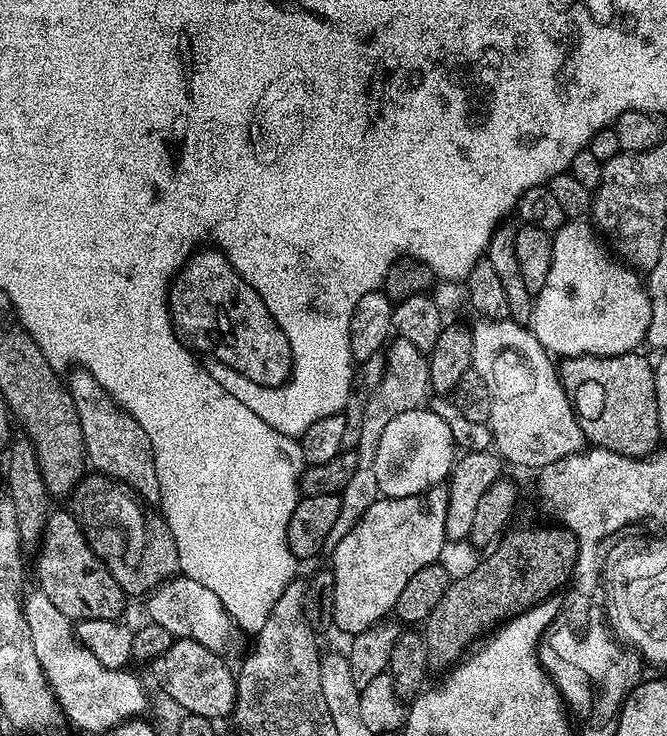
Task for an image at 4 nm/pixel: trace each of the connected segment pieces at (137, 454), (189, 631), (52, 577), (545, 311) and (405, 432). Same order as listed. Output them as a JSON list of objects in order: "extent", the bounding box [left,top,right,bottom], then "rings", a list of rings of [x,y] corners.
[{"extent":[66,368,159,505],"rings":[[[85,368],[69,371],[66,383],[70,398],[74,398],[74,410],[78,410],[78,422],[82,422],[84,454],[87,463],[91,467],[93,464],[96,467],[93,469],[99,475],[120,481],[145,505],[159,505],[158,474],[154,466],[152,443],[146,430],[142,430],[138,422],[134,422],[134,418],[125,408],[119,408],[114,403],[111,394],[100,385],[98,378],[94,378],[94,374],[90,374]]]},{"extent":[147,574,234,653],"rings":[[[177,574],[171,580],[166,580],[148,593],[147,619],[153,624],[162,626],[162,630],[170,630],[170,634],[177,640],[193,640],[202,646],[206,646],[211,652],[223,653],[228,639],[234,633],[232,619],[224,604],[214,594],[214,590],[206,590],[202,582],[194,582],[194,578],[183,574]]]},{"extent":[36,511,126,620],"rings":[[[49,511],[36,554],[36,580],[40,583],[37,584],[39,591],[44,592],[46,598],[54,602],[55,608],[66,614],[68,620],[118,620],[125,615],[123,612],[126,597],[122,586],[114,582],[114,574],[106,570],[102,558],[98,558],[94,550],[90,550],[84,532],[72,517],[71,511]]]},{"extent":[530,219,650,358],"rings":[[[566,219],[552,236],[552,261],[546,286],[542,286],[542,290],[534,296],[530,321],[532,333],[538,342],[542,342],[544,349],[556,358],[617,356],[637,351],[641,347],[639,344],[645,343],[650,326],[650,298],[645,281],[635,275],[639,276],[609,251],[597,229],[587,219]]]},{"extent":[375,406,456,497],"rings":[[[421,406],[398,414],[386,426],[378,442],[375,477],[383,497],[412,497],[441,485],[455,461],[456,445],[450,427],[433,410]]]}]

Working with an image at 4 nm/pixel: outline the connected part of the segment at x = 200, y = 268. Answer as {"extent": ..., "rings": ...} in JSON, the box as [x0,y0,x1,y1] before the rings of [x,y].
{"extent":[168,247,292,388],"rings":[[[201,247],[180,267],[168,289],[168,313],[172,315],[172,327],[176,335],[189,349],[218,358],[218,362],[226,362],[230,370],[238,370],[238,374],[250,378],[250,382],[258,382],[258,386],[273,388],[287,382],[292,372],[292,351],[286,334],[282,334],[278,322],[274,322],[266,302],[262,302],[252,285],[237,274],[219,248]]]}

